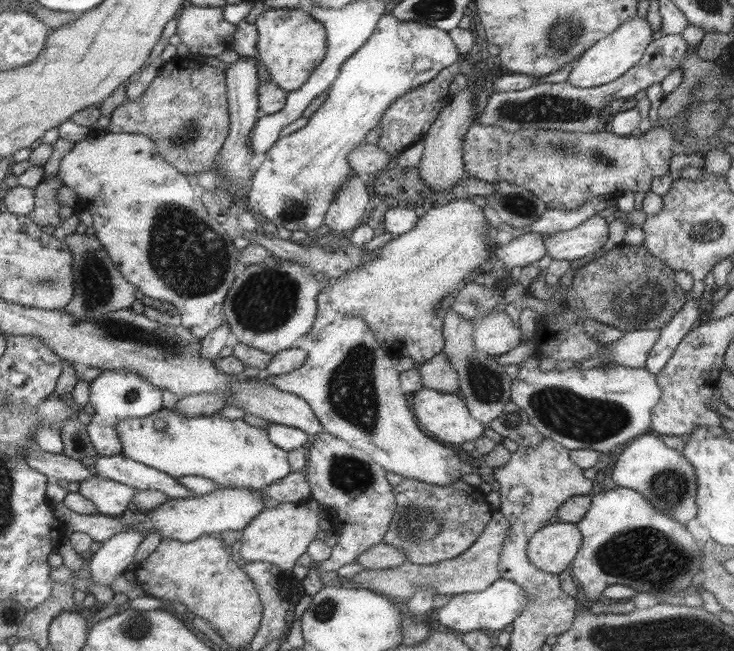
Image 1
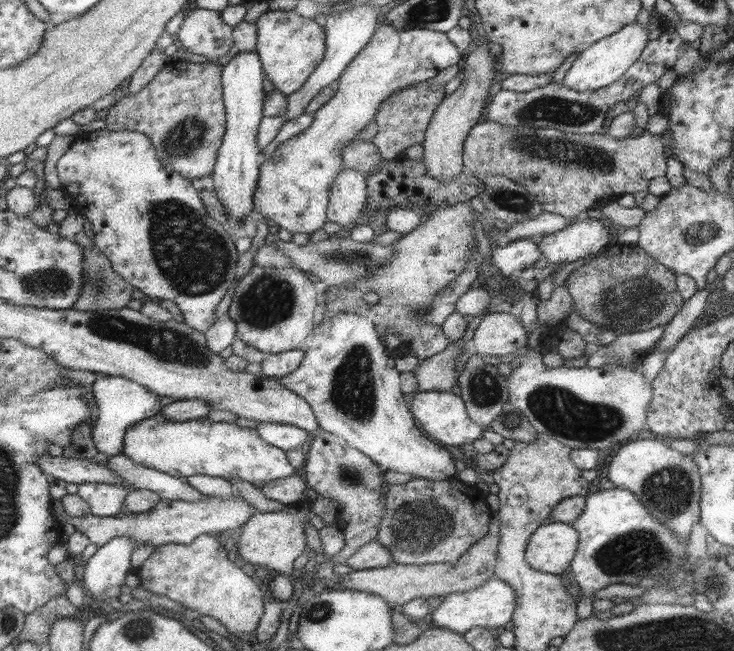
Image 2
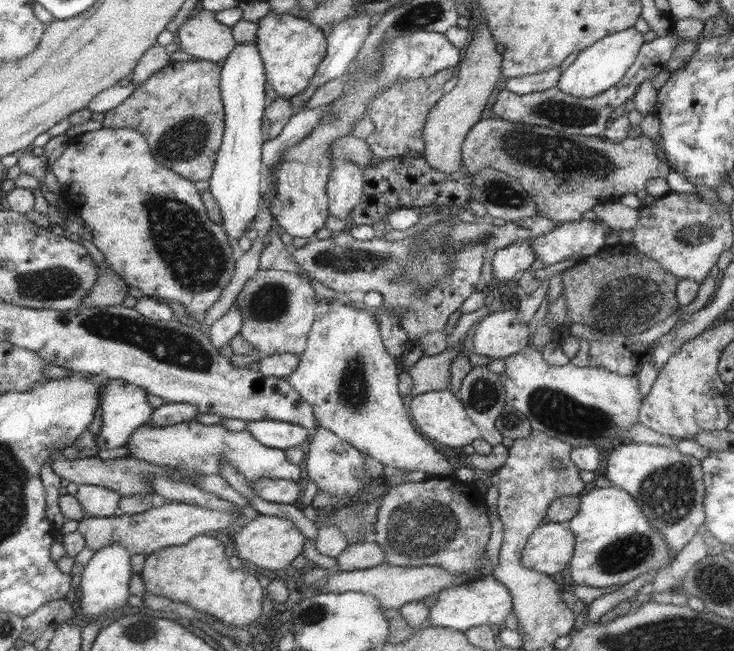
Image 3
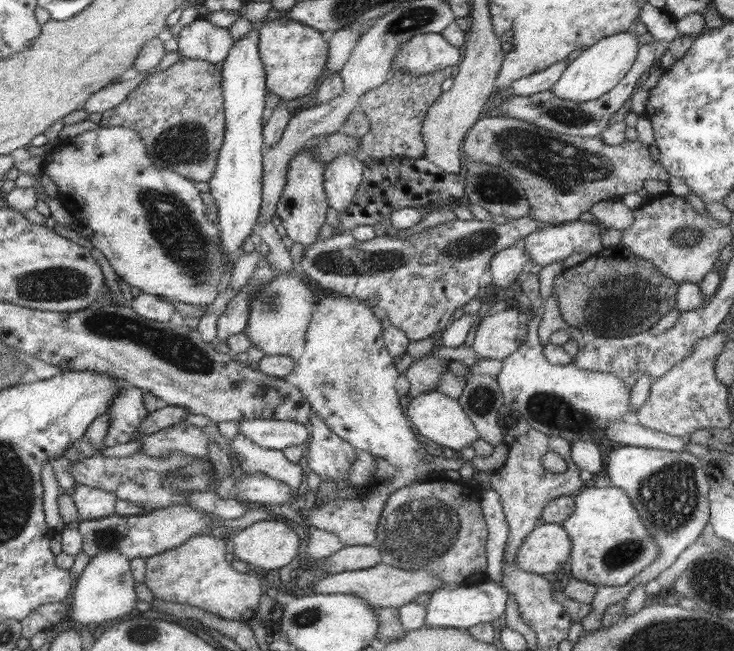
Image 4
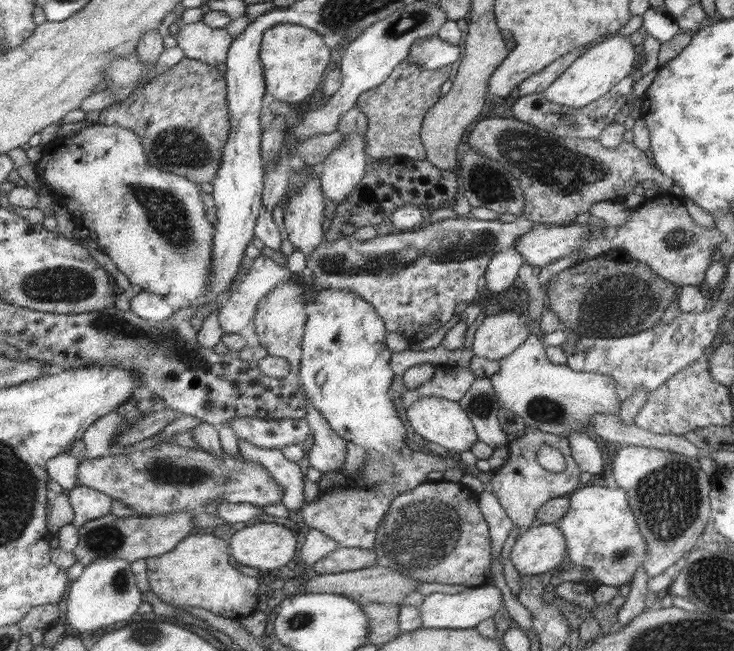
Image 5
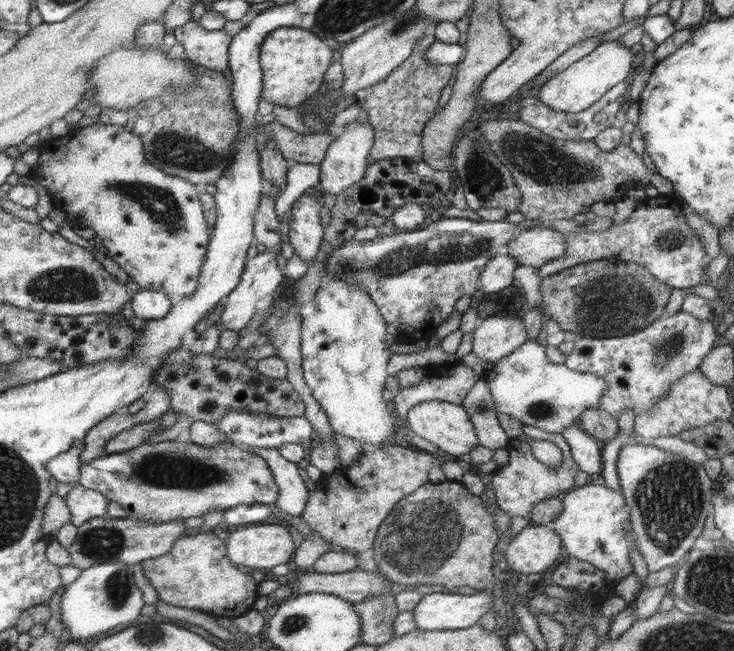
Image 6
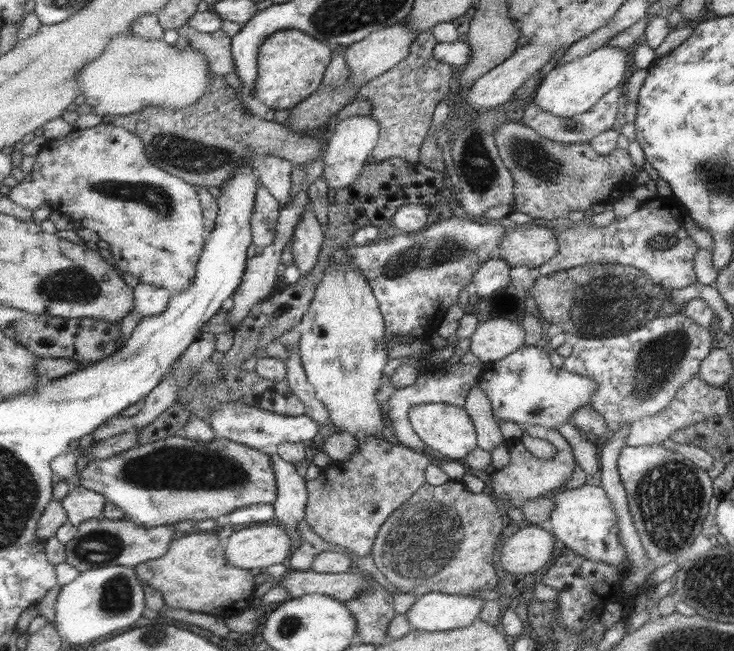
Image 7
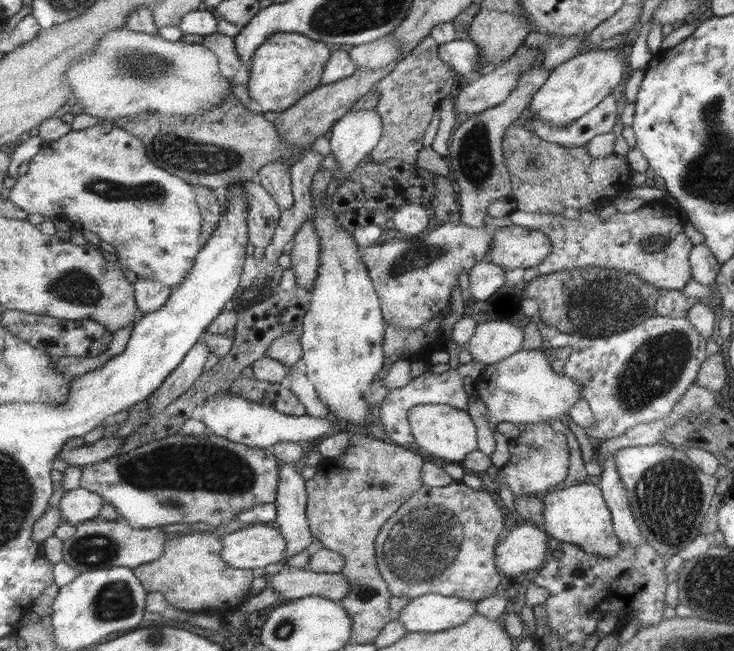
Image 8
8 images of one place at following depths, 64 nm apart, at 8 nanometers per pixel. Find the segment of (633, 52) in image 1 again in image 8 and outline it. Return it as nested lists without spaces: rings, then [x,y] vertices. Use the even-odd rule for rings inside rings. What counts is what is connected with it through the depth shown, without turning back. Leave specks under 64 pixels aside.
[[[589,49],[560,63],[549,71],[545,83],[535,92],[527,109],[531,115],[543,119],[548,125],[564,125],[597,106],[615,84],[621,80],[623,62],[613,49]]]

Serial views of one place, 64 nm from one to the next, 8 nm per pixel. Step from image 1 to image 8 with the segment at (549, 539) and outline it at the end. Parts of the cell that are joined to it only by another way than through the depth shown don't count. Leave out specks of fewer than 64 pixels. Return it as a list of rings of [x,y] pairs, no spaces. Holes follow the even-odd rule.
[[[515,521],[505,539],[495,549],[495,565],[499,571],[514,578],[527,570],[543,566],[547,554],[547,534],[537,526],[523,526]]]

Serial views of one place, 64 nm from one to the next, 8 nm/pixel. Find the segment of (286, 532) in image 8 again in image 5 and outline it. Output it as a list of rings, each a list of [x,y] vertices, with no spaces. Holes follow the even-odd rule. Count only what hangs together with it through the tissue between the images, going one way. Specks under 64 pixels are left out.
[[[237,441],[237,451],[243,461],[255,463],[274,477],[283,488],[281,504],[287,510],[297,511],[303,505],[303,476],[295,461],[287,461],[279,449],[258,448],[249,442]]]

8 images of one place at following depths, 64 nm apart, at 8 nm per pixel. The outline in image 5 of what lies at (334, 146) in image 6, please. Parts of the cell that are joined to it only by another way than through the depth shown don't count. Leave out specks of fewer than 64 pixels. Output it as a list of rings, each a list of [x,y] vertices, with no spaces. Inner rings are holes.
[[[363,135],[346,137],[336,150],[317,164],[320,188],[327,200],[335,204],[346,198],[365,174],[368,158]]]

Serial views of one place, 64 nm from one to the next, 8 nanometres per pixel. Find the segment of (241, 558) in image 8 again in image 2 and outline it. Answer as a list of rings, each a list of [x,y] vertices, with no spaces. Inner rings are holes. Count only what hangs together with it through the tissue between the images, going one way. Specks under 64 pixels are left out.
[[[300,502],[298,505],[287,505],[287,508],[275,512],[255,511],[252,518],[239,528],[236,543],[238,554],[248,566],[267,567],[271,572],[287,576],[293,570],[293,562],[303,554],[307,532],[304,522],[309,522],[311,504]]]

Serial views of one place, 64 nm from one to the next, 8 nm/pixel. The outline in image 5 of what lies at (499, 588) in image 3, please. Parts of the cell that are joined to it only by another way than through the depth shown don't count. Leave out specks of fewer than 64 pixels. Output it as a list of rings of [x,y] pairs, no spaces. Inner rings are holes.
[[[492,584],[468,587],[455,594],[433,592],[419,606],[423,628],[474,628],[501,608],[501,592]]]

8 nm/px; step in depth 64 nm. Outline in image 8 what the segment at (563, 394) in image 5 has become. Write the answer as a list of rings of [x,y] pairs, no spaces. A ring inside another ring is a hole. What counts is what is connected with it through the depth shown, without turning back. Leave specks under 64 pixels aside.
[[[521,348],[506,359],[486,365],[474,380],[474,392],[486,406],[487,424],[495,438],[494,451],[489,456],[492,470],[500,469],[510,458],[508,440],[495,431],[495,425],[507,422],[524,426],[536,423],[549,424],[556,419],[564,420],[572,405],[582,398],[582,386],[571,377],[555,373],[549,361],[550,354],[545,349]]]

